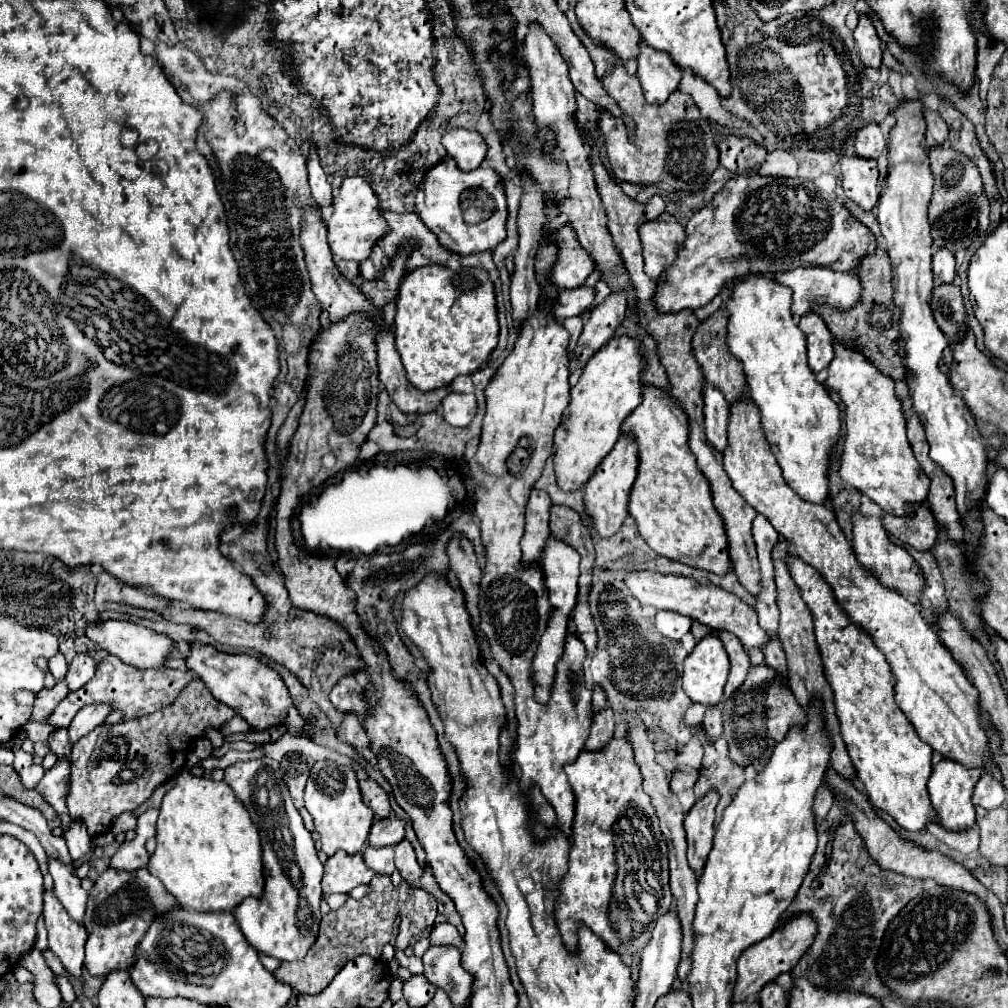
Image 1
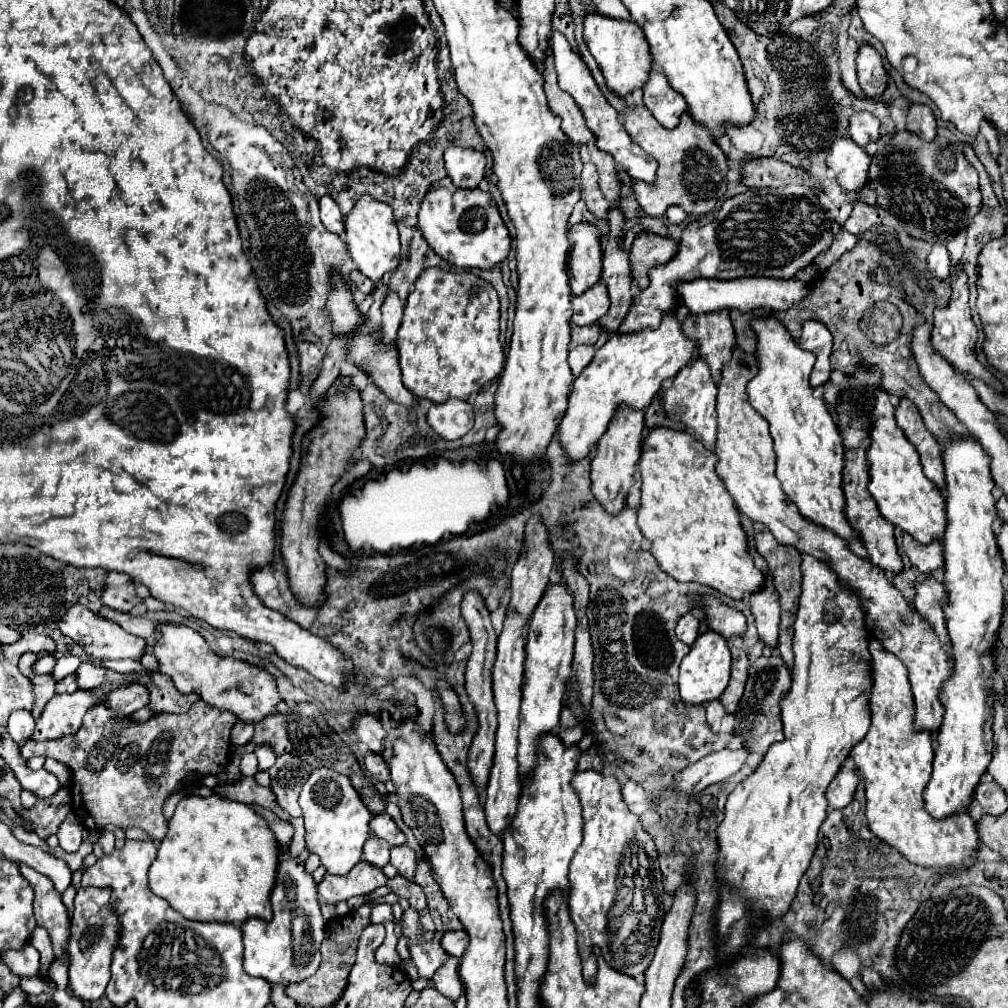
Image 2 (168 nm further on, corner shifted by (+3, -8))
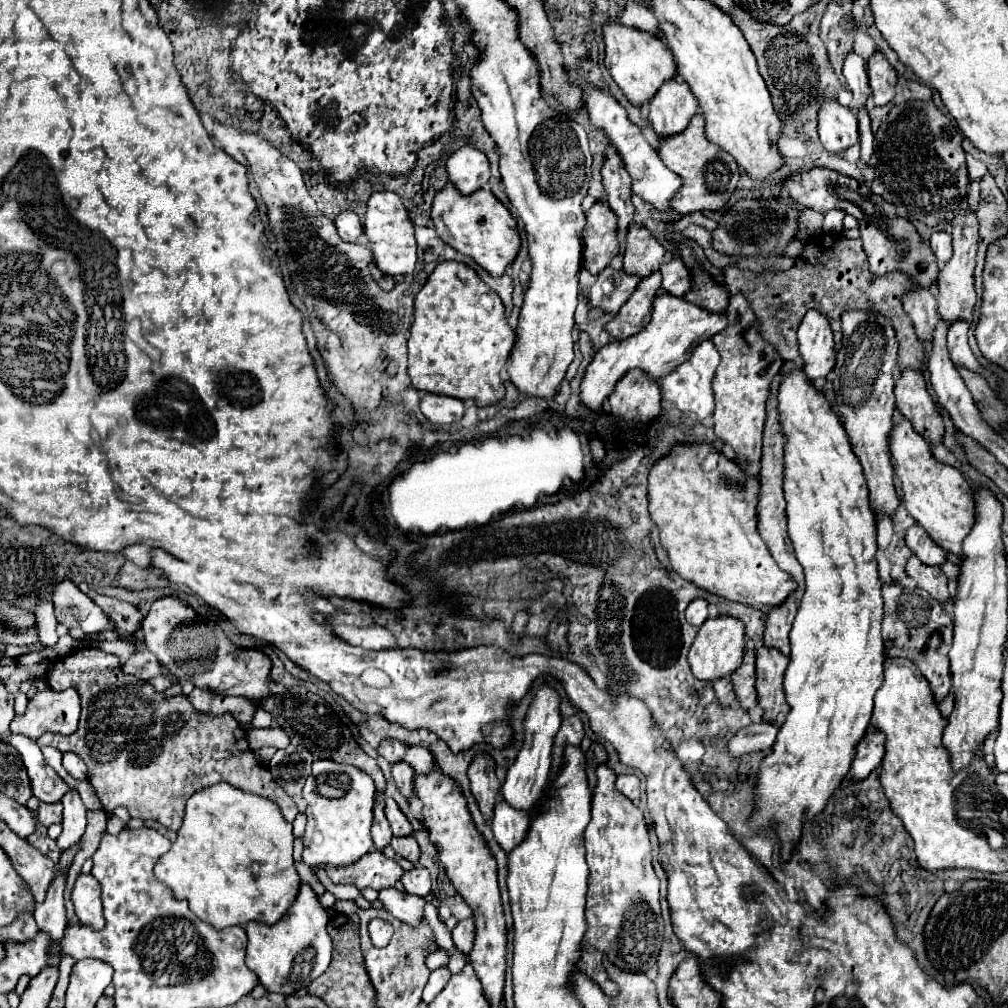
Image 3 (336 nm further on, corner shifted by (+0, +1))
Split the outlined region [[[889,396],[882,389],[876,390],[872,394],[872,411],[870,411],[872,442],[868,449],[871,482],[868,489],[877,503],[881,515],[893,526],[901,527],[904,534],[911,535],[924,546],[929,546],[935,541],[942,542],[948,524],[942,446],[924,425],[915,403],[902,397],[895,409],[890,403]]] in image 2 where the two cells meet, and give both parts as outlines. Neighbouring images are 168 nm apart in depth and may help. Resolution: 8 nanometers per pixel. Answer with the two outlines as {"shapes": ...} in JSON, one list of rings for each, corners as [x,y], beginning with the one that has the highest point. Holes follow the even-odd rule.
{"shapes":[[[[882,389],[872,394],[872,442],[868,449],[871,482],[868,489],[881,515],[893,526],[901,527],[904,534],[911,535],[924,546],[935,541],[942,542],[948,524],[946,496],[925,476],[919,452],[897,426],[895,408],[891,405],[889,396]]],[[[902,397],[895,409],[897,426],[920,455],[920,463],[925,476],[935,483],[941,492],[946,494],[945,467],[943,464],[942,446],[937,438],[924,425],[917,406],[911,400]]]]}

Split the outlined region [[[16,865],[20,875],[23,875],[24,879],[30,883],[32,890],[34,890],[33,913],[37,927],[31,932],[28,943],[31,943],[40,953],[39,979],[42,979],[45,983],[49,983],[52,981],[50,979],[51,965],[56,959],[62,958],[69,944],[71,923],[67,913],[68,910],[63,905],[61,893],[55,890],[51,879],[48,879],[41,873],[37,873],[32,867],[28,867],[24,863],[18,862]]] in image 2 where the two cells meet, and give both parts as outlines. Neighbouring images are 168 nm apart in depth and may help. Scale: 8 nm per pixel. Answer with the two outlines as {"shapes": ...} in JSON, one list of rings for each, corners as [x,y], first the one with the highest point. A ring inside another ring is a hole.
{"shapes":[[[[20,862],[16,865],[20,875],[23,875],[34,890],[33,913],[36,923],[47,928],[58,960],[62,958],[69,944],[71,926],[61,893],[55,890],[51,879],[37,873],[32,867]]],[[[37,925],[35,930],[31,932],[28,943],[31,943],[40,953],[39,979],[42,979],[45,983],[49,983],[52,981],[50,979],[50,968],[53,962],[56,961],[56,957],[47,928]]]]}

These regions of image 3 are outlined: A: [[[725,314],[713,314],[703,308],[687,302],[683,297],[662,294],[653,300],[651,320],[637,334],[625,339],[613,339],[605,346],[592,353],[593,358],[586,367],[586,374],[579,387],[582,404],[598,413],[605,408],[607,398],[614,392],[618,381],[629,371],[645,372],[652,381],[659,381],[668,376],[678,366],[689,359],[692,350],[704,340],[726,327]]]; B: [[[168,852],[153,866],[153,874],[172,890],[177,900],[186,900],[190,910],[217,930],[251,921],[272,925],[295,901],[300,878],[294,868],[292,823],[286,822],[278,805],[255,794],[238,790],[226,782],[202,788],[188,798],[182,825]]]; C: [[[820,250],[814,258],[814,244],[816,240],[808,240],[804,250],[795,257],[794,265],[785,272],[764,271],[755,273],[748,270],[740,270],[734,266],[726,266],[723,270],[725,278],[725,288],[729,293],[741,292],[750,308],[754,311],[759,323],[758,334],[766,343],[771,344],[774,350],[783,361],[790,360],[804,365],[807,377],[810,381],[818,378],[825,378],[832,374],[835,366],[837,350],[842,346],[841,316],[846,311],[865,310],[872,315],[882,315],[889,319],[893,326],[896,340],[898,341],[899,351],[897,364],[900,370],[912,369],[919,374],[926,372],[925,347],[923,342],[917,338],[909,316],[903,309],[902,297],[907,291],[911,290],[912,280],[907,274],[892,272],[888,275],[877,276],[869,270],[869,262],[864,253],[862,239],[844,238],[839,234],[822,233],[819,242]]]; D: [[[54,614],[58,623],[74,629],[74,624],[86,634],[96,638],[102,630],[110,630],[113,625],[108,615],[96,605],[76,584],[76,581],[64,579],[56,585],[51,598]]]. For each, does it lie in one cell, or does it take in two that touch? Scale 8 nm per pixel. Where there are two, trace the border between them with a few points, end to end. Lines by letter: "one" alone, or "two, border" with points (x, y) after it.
A: one
B: one
C: two, border (836, 351), (829, 322), (820, 311), (810, 309), (803, 316), (796, 331), (802, 363)
D: one

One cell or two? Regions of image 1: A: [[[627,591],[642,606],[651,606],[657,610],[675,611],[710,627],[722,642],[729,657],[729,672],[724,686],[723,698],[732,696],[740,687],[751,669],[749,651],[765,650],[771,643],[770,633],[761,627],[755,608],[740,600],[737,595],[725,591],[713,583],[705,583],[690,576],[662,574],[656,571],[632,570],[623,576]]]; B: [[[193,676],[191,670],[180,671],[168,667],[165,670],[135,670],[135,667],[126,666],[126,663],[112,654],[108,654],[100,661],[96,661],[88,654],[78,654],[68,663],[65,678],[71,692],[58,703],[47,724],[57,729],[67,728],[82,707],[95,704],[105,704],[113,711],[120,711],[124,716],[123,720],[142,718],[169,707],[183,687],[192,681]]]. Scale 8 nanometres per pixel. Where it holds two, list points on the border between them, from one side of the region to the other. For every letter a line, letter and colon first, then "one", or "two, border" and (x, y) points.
A: two, border (714, 631), (716, 629), (723, 629), (732, 633), (748, 652)
B: two, border (97, 661), (95, 670), (89, 679), (78, 689), (71, 692)

